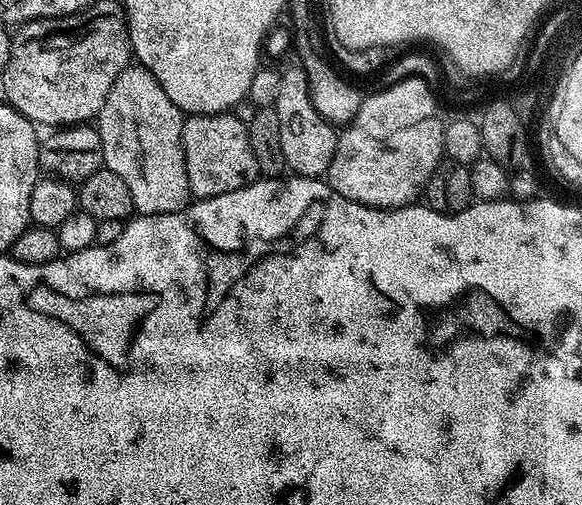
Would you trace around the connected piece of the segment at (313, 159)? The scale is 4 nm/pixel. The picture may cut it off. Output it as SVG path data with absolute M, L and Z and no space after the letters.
M292 63L288 70L285 68L280 78L282 84L274 108L278 115L278 132L282 134L282 155L285 166L298 177L323 178L330 167L330 159L334 159L337 126L322 119L322 115L314 111L314 103L310 103L310 87L306 71L299 63Z

